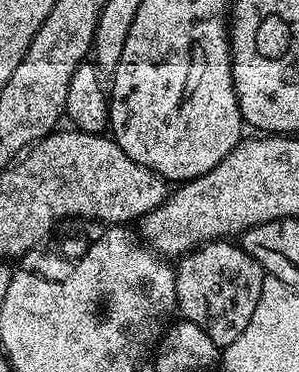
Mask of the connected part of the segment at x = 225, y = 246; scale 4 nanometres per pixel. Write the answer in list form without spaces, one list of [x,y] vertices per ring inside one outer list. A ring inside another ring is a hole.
[[[229,240],[208,242],[198,250],[184,255],[175,266],[175,292],[180,317],[191,324],[199,324],[218,348],[230,346],[247,328],[255,304],[259,304],[259,292],[267,277],[261,265],[240,245]]]

